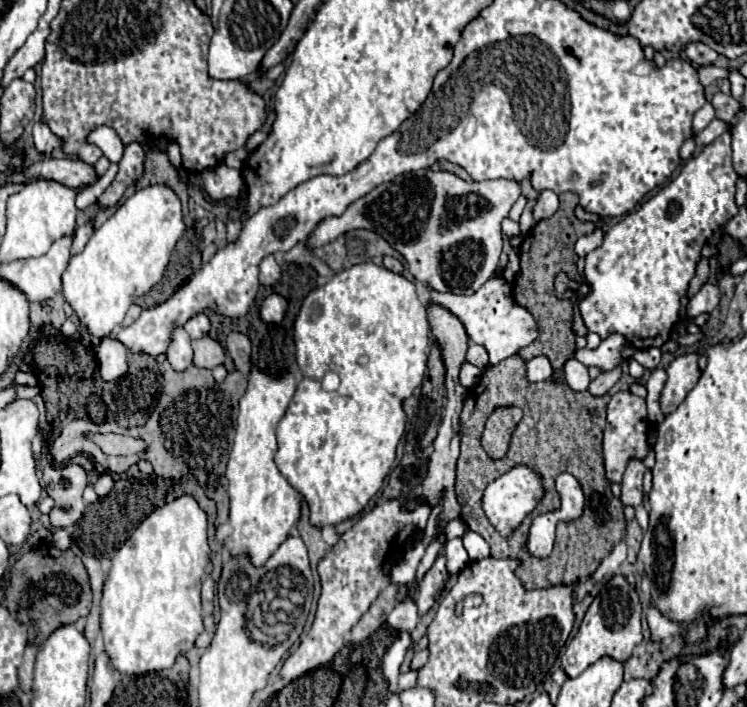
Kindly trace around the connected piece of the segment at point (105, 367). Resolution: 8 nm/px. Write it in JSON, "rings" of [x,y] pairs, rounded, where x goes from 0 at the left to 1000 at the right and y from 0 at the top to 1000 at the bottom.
{"rings":[[[145,472],[145,475],[139,475],[134,481],[129,506],[131,506],[134,529],[145,540],[158,537],[171,523],[171,515],[169,515],[169,489],[163,484],[155,484],[155,478],[150,478],[150,472]]]}

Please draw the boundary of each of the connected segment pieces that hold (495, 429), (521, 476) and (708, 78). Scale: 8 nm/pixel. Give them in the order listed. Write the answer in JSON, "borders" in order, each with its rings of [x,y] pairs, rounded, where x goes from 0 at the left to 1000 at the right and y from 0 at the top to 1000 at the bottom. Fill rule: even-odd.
{"borders":[[[[667,577],[664,583],[656,586],[645,614],[645,631],[653,639],[653,645],[675,648],[693,597],[696,597],[693,577]]],[[[688,659],[683,668],[672,670],[667,679],[653,685],[648,704],[645,704],[645,719],[656,736],[656,741],[672,755],[680,758],[701,733],[715,721],[720,713],[720,704],[726,702],[726,687],[723,687],[723,673],[715,670],[704,659]]],[[[937,93],[934,96],[934,110],[937,110],[937,119],[940,122],[948,122],[956,113],[969,110],[969,107],[972,107],[972,99],[969,96],[961,96],[961,93]]]]}

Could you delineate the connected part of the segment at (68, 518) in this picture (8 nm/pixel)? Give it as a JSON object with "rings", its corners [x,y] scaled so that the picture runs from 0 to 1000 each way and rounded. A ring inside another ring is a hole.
{"rings":[[[70,656],[56,662],[59,685],[64,702],[72,707],[72,719],[67,721],[67,741],[72,747],[88,747],[104,738],[115,721],[110,707],[110,696],[118,685],[115,668],[104,656],[86,656],[83,662],[72,662]]]}

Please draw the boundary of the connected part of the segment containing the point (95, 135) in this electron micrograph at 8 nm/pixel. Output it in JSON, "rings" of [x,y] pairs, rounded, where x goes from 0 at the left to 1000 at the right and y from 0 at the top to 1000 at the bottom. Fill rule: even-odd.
{"rings":[[[131,178],[129,184],[123,184],[115,195],[118,204],[129,204],[147,229],[158,229],[163,223],[166,215],[166,204],[161,198],[161,192],[147,181],[147,178]]]}

